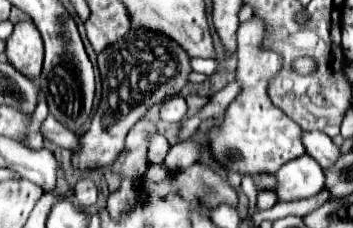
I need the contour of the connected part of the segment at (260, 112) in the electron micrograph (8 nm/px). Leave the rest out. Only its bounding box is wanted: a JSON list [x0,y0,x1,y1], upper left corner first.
[208,17,304,175]

